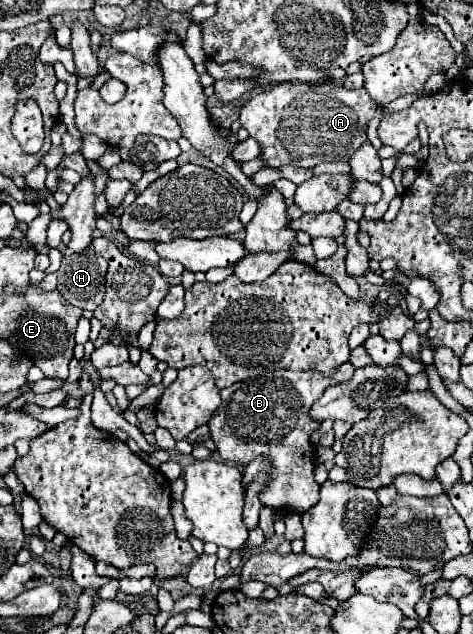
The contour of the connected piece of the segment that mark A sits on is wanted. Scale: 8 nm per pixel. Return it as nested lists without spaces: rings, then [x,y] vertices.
[[[284,82],[272,88],[266,88],[258,96],[254,96],[248,104],[240,108],[240,124],[250,132],[254,140],[262,146],[262,158],[268,166],[280,168],[286,164],[314,168],[320,162],[340,162],[350,160],[350,156],[364,144],[366,124],[376,112],[376,102],[368,96],[366,88],[348,90],[342,84],[326,82],[326,84],[302,84],[302,82]]]

